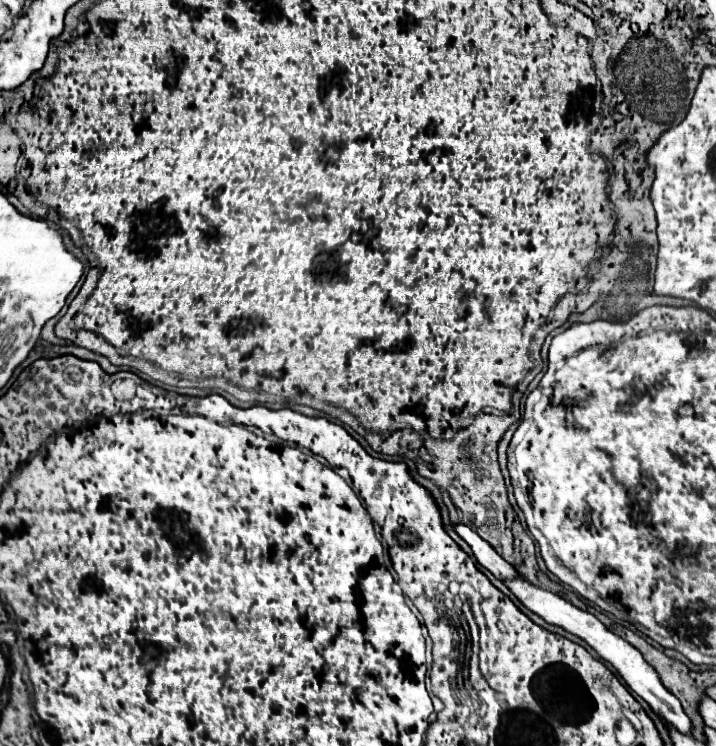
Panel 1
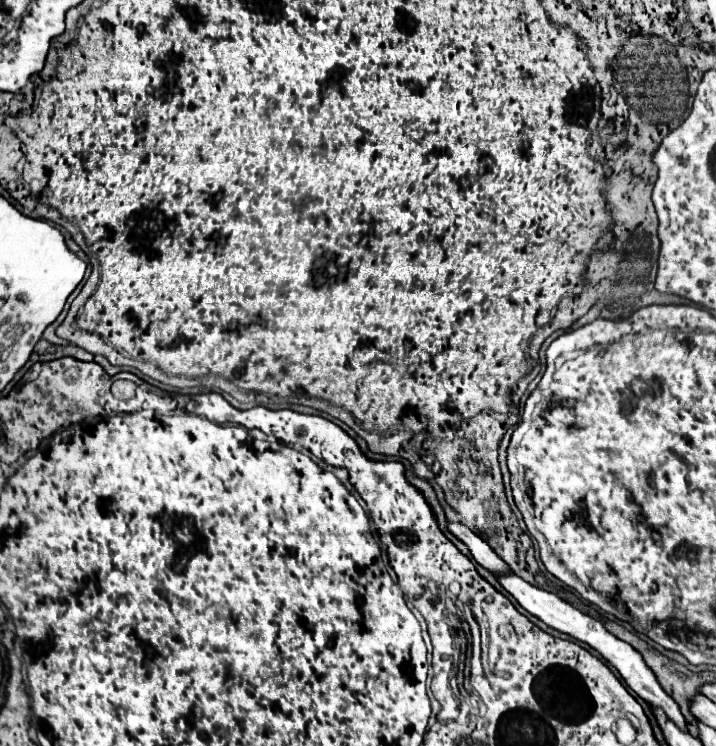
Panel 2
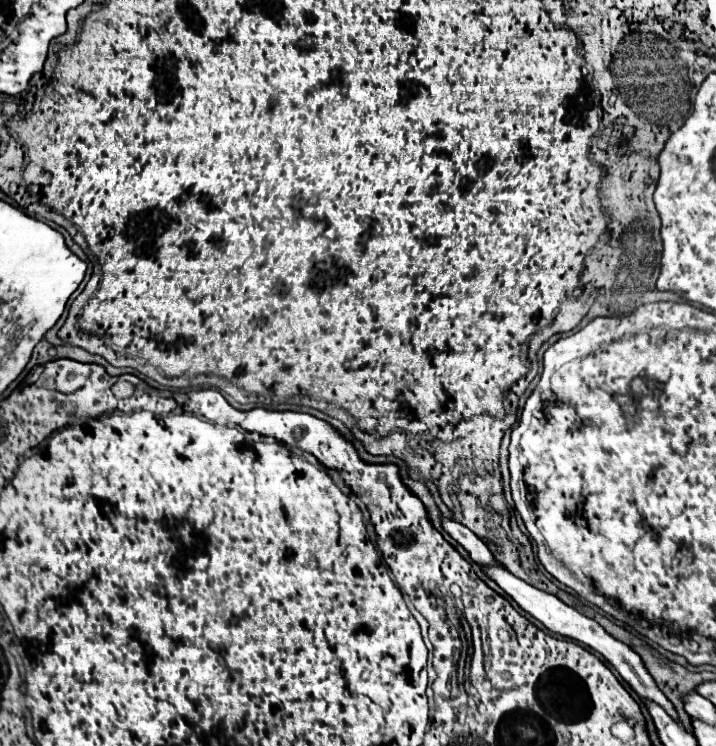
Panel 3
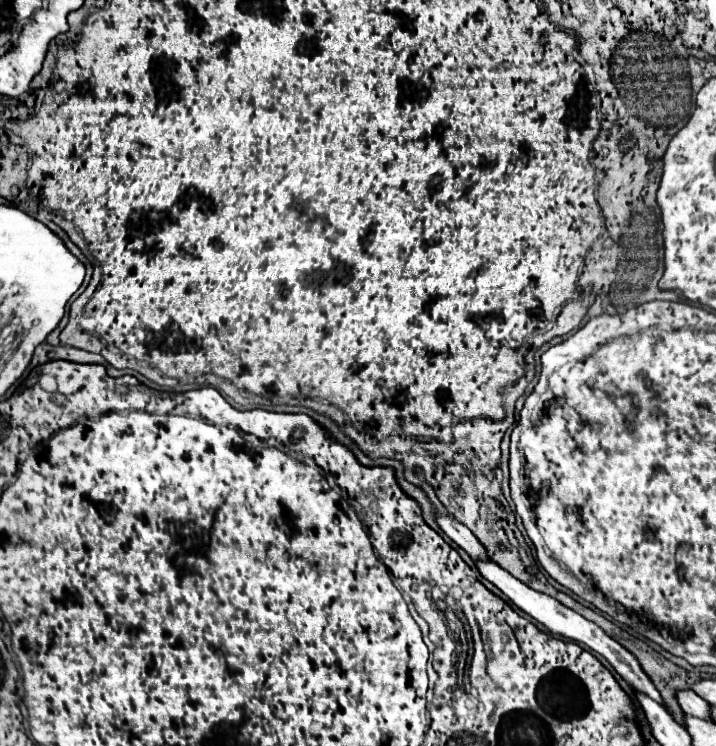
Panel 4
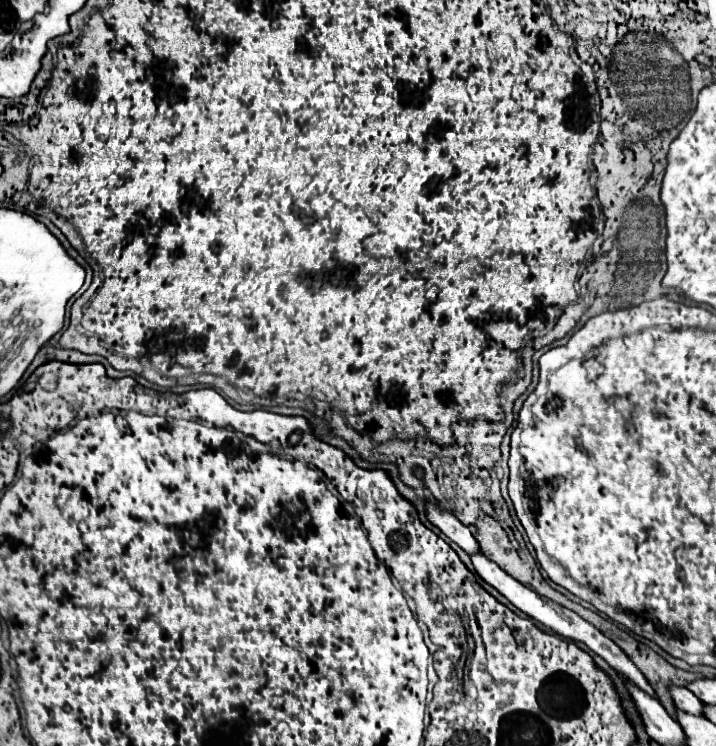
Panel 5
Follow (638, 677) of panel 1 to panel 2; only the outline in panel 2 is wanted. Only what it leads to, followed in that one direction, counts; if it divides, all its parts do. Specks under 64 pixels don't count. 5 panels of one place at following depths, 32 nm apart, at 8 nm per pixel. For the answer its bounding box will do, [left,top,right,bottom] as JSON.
[494,572,686,730]

